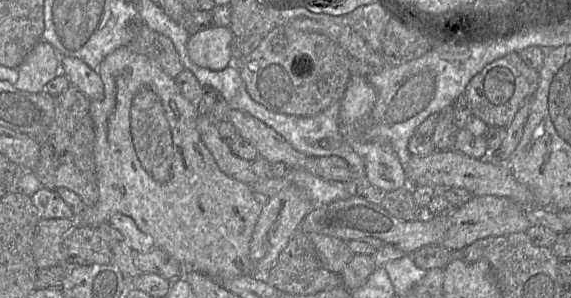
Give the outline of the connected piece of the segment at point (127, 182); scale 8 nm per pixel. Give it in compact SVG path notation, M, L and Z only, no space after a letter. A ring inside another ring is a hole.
M122 46L118 49L116 49L114 52L110 53L109 55L107 55L102 62L100 63L97 72L99 73L101 80L103 82L104 85L104 97L101 100L91 100L90 101L90 116L92 118L93 121L93 126L94 126L94 147L93 147L93 156L94 156L94 162L95 162L95 170L96 170L96 177L97 177L97 184L98 184L98 191L99 191L99 195L98 195L98 200L97 202L91 206L91 207L87 207L85 209L84 212L82 212L79 215L74 215L72 218L70 219L64 219L64 218L55 218L55 219L40 219L36 230L35 230L35 234L34 234L34 238L33 238L33 256L35 259L35 262L37 264L37 267L39 269L42 268L49 268L49 267L54 267L54 266L58 266L63 264L63 258L62 258L62 251L61 251L61 247L62 247L62 243L63 240L65 238L65 236L70 233L72 230L79 228L79 227L84 227L84 226L96 226L97 224L100 223L104 223L104 222L108 222L109 218L116 214L116 213L120 213L126 216L131 217L134 222L136 223L136 225L138 226L138 228L143 231L144 233L150 235L153 238L154 241L154 245L155 248L158 249L162 249L165 252L167 252L170 256L172 256L173 258L175 258L179 263L181 263L181 265L184 267L185 270L193 270L196 272L199 272L203 275L206 275L207 277L216 280L218 282L222 282L222 281L226 281L226 280L230 280L230 279L234 279L237 278L239 276L251 276L252 275L252 264L250 262L249 259L249 249L250 249L250 242L252 239L252 234L253 234L253 230L254 227L259 219L259 216L262 212L262 206L258 203L258 201L255 199L254 197L254 191L252 190L251 186L249 184L245 184L241 181L238 181L236 179L233 179L231 177L229 177L228 175L226 175L225 173L223 173L218 165L216 164L214 157L212 156L211 152L207 149L207 147L204 145L204 143L202 142L200 135L198 133L197 127L196 127L196 119L198 116L198 112L197 112L197 107L196 107L196 103L193 101L188 100L187 98L185 98L180 89L178 88L176 81L174 78L170 77L169 75L167 75L162 68L157 64L157 62L155 62L153 59L151 59L150 57L140 54L140 53L136 53L134 51L132 51L131 49L129 49L126 46Z

